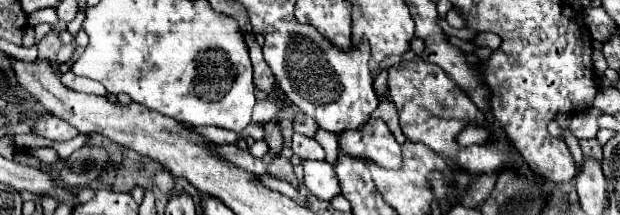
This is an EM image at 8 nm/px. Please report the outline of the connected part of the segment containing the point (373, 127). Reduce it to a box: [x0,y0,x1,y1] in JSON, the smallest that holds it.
[338,119,402,169]

